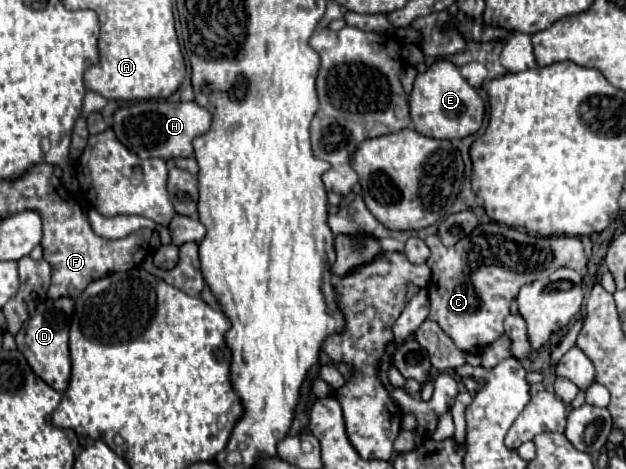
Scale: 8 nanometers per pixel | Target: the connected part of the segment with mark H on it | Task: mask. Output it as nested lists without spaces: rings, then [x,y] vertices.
[[[142,100],[138,104],[118,108],[114,112],[112,130],[128,150],[140,158],[188,158],[192,156],[192,140],[210,130],[212,114],[196,102],[168,102],[168,100]]]

